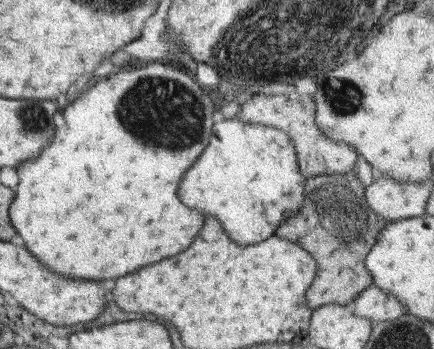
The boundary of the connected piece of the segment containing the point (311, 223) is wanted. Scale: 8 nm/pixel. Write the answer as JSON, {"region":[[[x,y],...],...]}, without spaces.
{"region":[[[356,166],[348,173],[320,173],[316,177],[307,177],[305,197],[308,199],[304,207],[306,217],[289,217],[277,227],[276,236],[302,245],[318,263],[317,277],[306,294],[312,309],[324,304],[346,305],[354,302],[364,289],[373,285],[365,259],[388,221],[368,205]]]}

